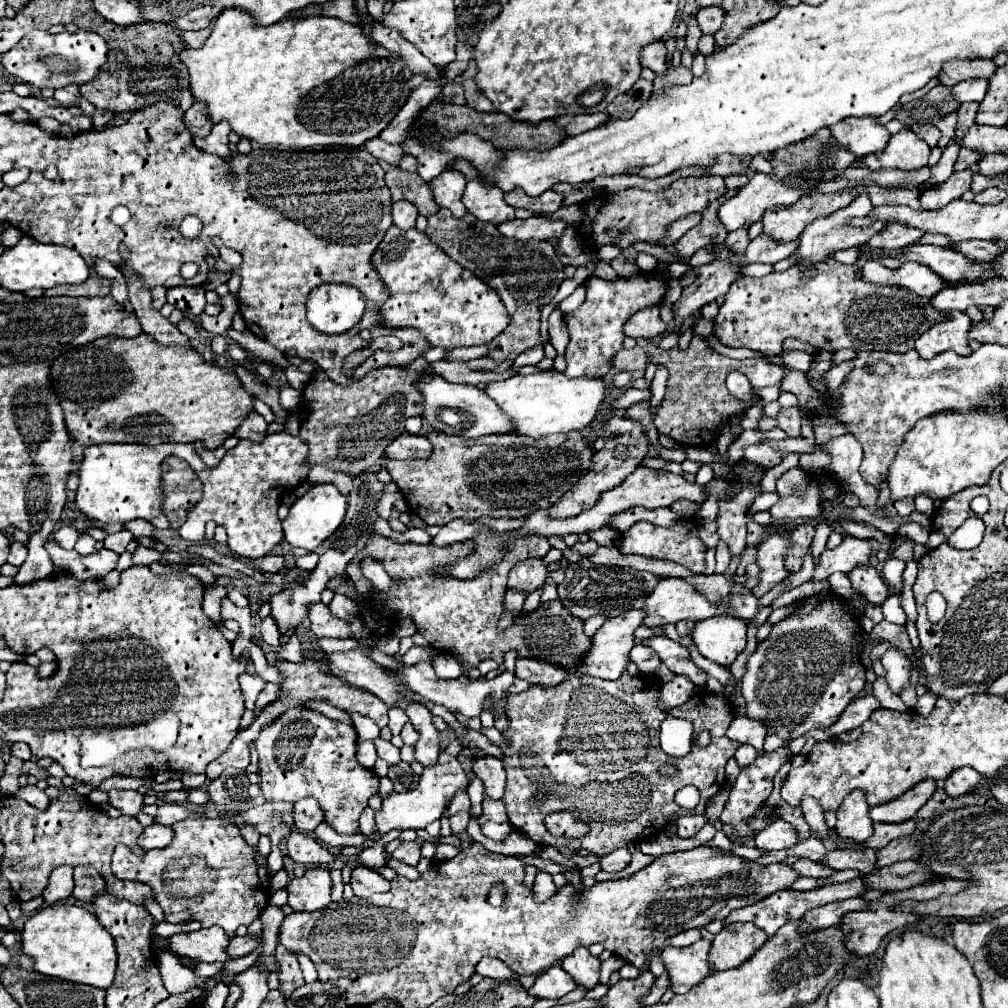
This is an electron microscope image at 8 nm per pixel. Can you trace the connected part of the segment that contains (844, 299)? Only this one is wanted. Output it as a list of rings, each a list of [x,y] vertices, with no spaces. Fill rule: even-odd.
[[[829,259],[825,261],[825,265],[821,265],[821,269],[817,269],[817,277],[813,277],[811,281],[805,281],[805,285],[797,285],[797,269],[789,267],[787,271],[783,273],[769,273],[761,279],[753,279],[753,277],[739,277],[737,281],[731,283],[731,289],[727,291],[725,295],[725,303],[719,307],[719,313],[717,317],[713,319],[713,335],[727,347],[749,347],[749,349],[755,349],[755,351],[761,351],[765,355],[779,355],[783,351],[783,341],[787,337],[795,337],[803,343],[809,343],[813,345],[815,349],[819,351],[839,351],[839,349],[863,349],[863,351],[895,351],[895,353],[905,353],[909,349],[913,349],[917,337],[921,333],[925,333],[935,321],[941,321],[943,319],[943,313],[937,313],[931,305],[929,305],[929,299],[925,297],[917,297],[915,293],[909,293],[907,289],[895,289],[891,285],[873,285],[873,283],[867,283],[861,279],[861,271],[857,269],[857,265],[843,265],[835,259]]]

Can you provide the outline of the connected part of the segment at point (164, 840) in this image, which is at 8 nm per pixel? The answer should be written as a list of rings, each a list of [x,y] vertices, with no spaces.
[[[151,825],[151,827],[145,827],[145,831],[141,833],[139,837],[139,847],[143,847],[145,851],[149,849],[161,849],[161,847],[167,847],[171,841],[173,841],[173,829],[169,825]]]

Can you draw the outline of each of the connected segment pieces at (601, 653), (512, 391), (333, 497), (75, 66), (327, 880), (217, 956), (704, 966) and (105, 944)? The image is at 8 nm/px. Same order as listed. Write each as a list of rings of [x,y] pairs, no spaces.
[[[629,609],[619,617],[611,617],[603,623],[603,627],[593,635],[593,649],[589,651],[589,657],[585,657],[585,665],[579,669],[585,675],[601,677],[601,679],[617,679],[631,663],[629,651],[635,645],[635,629],[641,627],[645,621],[643,609]]]
[[[535,373],[535,375],[513,375],[505,381],[489,383],[485,393],[501,407],[501,411],[513,423],[513,435],[543,437],[551,433],[569,433],[587,427],[605,399],[607,383],[603,379],[577,377],[569,379],[565,373]]]
[[[317,483],[317,485],[311,485],[309,491],[291,505],[289,515],[283,521],[285,541],[291,547],[303,547],[307,551],[313,551],[327,537],[331,537],[335,533],[335,529],[345,519],[345,511],[347,511],[347,497],[333,483]]]
[[[79,29],[77,33],[47,33],[47,31],[33,31],[25,35],[25,39],[13,47],[11,51],[1,55],[1,65],[7,73],[13,77],[19,77],[23,83],[29,83],[33,87],[65,87],[69,83],[81,85],[97,75],[97,69],[105,65],[107,61],[107,43],[93,31]]]
[[[313,867],[303,877],[293,877],[287,885],[293,911],[319,911],[331,903],[331,875],[325,867]]]
[[[203,927],[191,933],[177,933],[169,939],[169,949],[191,961],[207,961],[207,963],[227,963],[231,955],[227,953],[229,937],[221,927]]]
[[[699,939],[687,947],[669,945],[661,951],[671,977],[671,989],[675,993],[689,993],[695,985],[713,973],[713,967],[709,965],[709,951],[711,941],[707,939]]]
[[[55,903],[43,907],[27,919],[23,927],[23,953],[35,959],[35,971],[59,977],[73,983],[85,983],[99,989],[107,989],[113,983],[117,969],[117,947],[109,931],[99,925],[97,917],[85,907],[73,903]]]

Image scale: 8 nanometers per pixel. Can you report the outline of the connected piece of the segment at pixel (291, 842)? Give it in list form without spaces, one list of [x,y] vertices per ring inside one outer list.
[[[295,831],[287,837],[287,853],[295,863],[301,865],[327,865],[337,859],[317,839]]]

